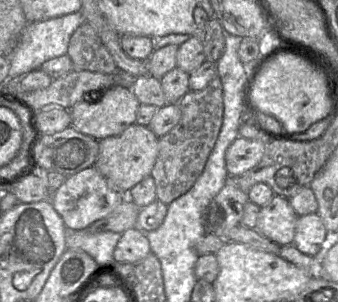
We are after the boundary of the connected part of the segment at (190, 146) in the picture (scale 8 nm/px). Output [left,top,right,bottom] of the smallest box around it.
[151,76,224,205]

